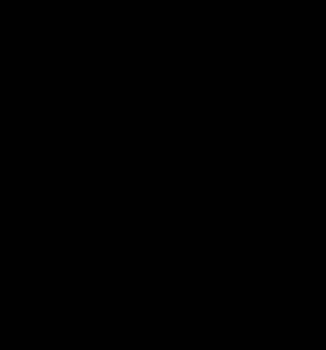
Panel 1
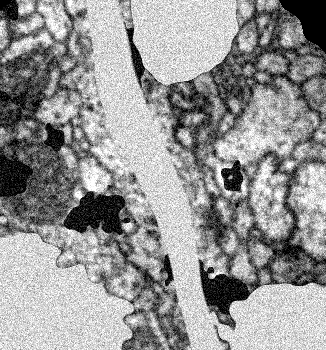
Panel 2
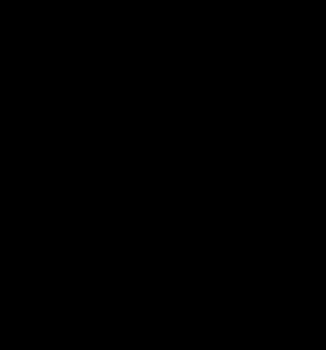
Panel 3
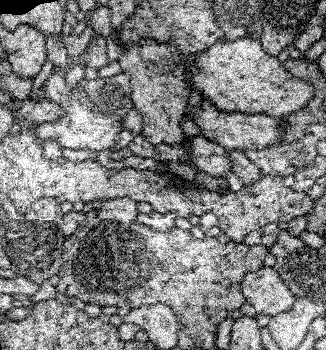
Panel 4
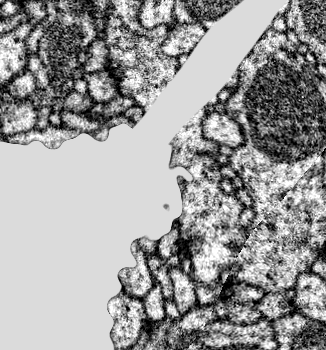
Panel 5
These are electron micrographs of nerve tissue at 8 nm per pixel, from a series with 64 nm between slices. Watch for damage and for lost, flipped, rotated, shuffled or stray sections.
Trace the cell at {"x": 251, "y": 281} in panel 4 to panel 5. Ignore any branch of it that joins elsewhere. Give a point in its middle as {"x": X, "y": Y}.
{"x": 314, "y": 298}

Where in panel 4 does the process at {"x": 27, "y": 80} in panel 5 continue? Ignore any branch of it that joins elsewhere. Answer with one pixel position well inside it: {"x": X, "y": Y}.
{"x": 58, "y": 54}

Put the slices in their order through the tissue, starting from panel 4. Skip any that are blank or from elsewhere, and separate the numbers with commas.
4, 2, 5

